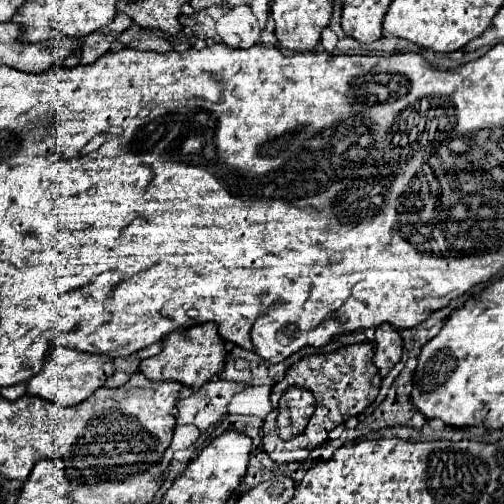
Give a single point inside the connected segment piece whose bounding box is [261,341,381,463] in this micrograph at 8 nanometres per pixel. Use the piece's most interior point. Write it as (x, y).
(344, 383)

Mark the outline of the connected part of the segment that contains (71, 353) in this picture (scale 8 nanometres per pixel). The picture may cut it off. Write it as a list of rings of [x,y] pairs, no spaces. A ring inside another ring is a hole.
[[[57,347],[53,349],[47,365],[33,379],[27,381],[27,395],[55,401],[61,407],[71,407],[85,401],[95,389],[99,389],[105,383],[105,379],[111,373],[113,373],[113,363],[107,355],[91,355],[67,347]]]

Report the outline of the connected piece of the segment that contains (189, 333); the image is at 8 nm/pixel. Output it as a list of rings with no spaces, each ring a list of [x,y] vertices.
[[[201,323],[181,331],[173,331],[161,341],[161,345],[161,353],[141,361],[139,367],[139,371],[151,381],[179,381],[187,387],[199,389],[203,383],[213,379],[225,365],[225,341],[217,333],[215,323]]]

